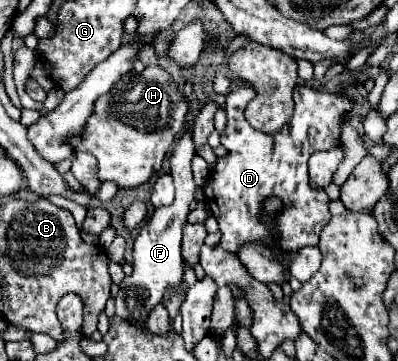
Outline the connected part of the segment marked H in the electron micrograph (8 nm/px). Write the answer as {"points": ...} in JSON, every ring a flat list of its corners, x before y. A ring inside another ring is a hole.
{"points":[[147,66,139,74,121,76,121,80,111,88,111,92,99,96,93,116,89,116,85,124,85,132,81,132,79,138,69,140,69,144,75,152,89,152,97,158,97,174,103,182,115,182,117,188,135,188,147,182,153,176,153,172,161,170,169,146,183,130,187,110,189,106,183,94,179,92,177,84,169,78,169,74,157,66]]}

